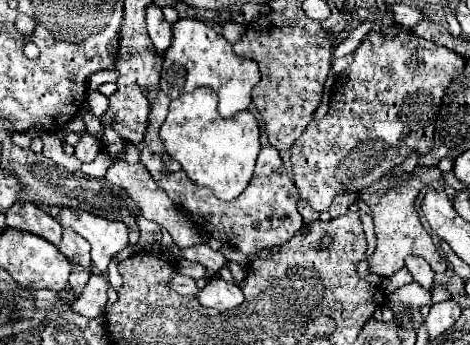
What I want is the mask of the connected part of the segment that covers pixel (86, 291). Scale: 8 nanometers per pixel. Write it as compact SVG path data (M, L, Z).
M91 274L87 286L83 288L83 296L73 302L73 310L85 318L99 318L105 314L109 282L101 274Z

